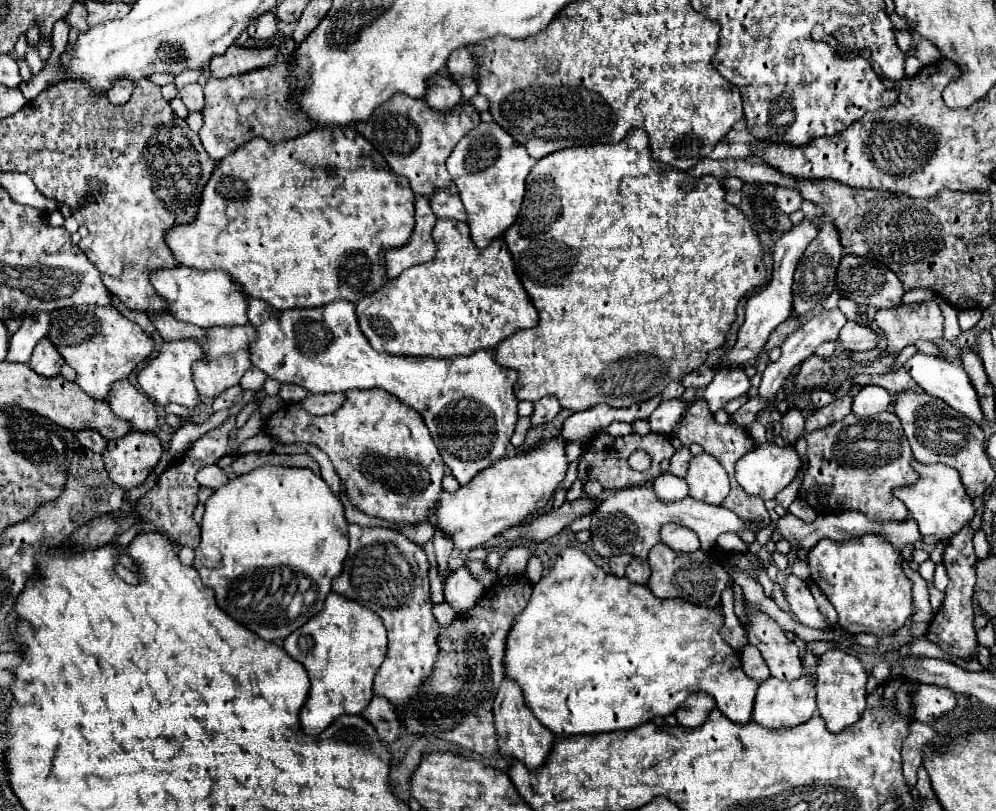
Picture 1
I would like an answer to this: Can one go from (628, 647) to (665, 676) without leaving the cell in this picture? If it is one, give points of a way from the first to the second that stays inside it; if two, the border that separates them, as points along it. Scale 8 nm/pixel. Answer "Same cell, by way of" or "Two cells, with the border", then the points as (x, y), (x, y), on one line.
Same cell, by way of (657, 654)

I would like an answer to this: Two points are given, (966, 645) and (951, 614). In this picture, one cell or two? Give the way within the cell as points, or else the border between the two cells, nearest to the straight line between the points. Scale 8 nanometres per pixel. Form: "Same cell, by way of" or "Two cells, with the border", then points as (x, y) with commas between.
Same cell, by way of (961, 630)

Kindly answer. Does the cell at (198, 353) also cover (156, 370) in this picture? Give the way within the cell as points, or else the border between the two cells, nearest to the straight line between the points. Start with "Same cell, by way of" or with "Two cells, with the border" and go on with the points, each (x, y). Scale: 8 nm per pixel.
Same cell, by way of (167, 364)

